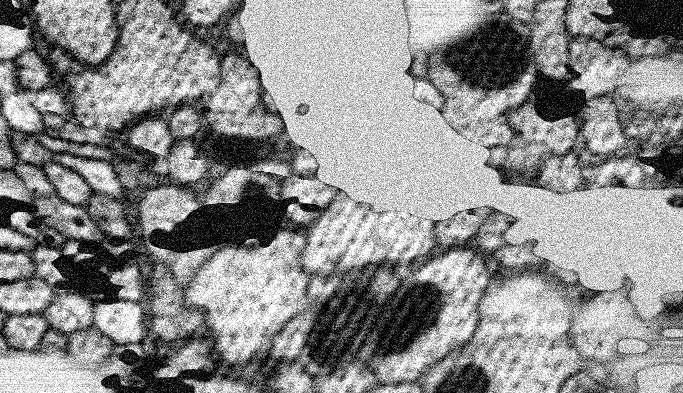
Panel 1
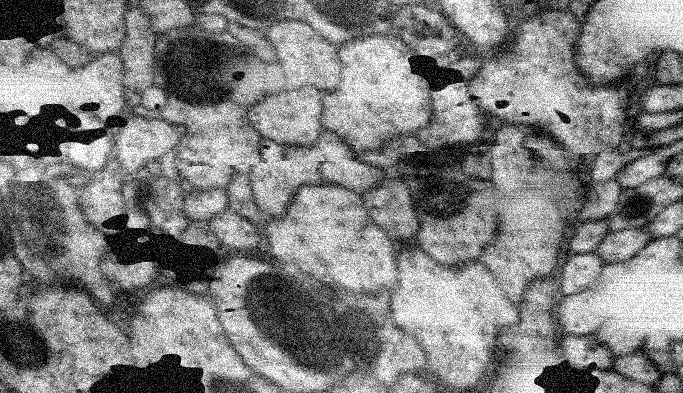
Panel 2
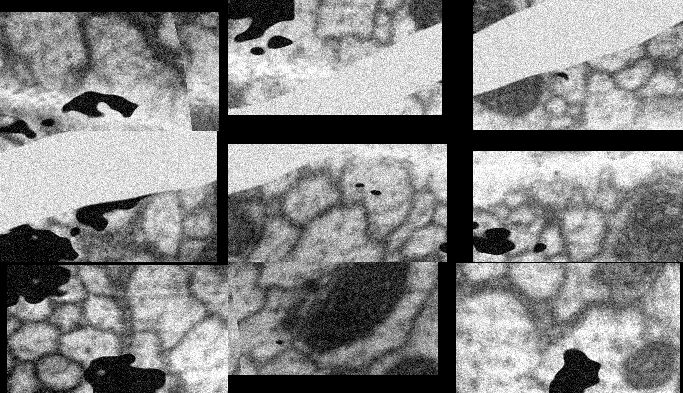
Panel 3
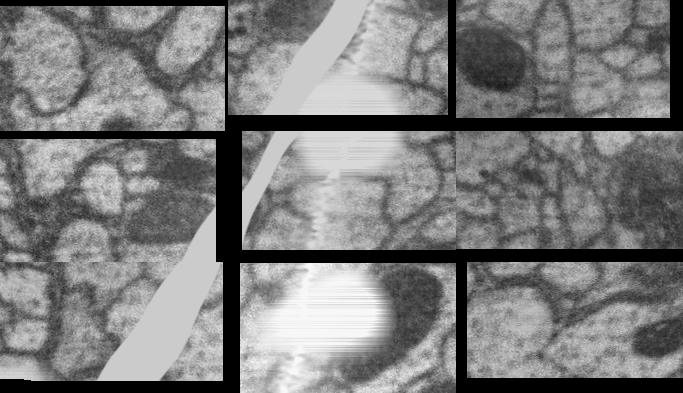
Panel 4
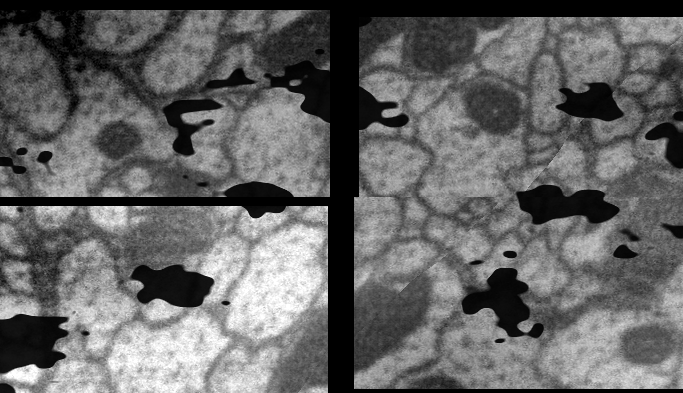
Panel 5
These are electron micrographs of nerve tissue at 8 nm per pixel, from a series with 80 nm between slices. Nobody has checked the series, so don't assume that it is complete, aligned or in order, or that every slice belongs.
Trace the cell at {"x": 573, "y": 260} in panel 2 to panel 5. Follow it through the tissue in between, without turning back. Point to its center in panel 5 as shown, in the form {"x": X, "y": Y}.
{"x": 18, "y": 275}

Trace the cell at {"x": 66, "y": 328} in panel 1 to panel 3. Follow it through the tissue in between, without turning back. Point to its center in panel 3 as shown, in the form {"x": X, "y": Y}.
{"x": 31, "y": 342}

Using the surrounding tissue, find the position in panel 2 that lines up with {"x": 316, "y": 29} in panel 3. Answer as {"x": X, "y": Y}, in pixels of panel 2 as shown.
{"x": 347, "y": 87}

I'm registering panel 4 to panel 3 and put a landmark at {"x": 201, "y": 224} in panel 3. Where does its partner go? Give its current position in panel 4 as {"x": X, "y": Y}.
{"x": 153, "y": 180}

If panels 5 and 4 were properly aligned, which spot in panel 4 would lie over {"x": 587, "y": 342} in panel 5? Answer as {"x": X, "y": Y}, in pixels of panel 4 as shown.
{"x": 592, "y": 339}

